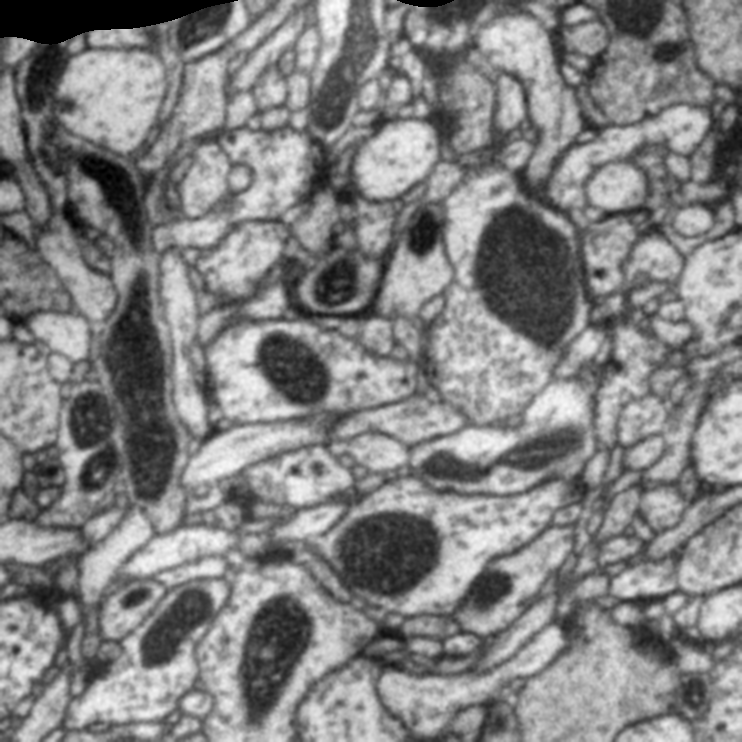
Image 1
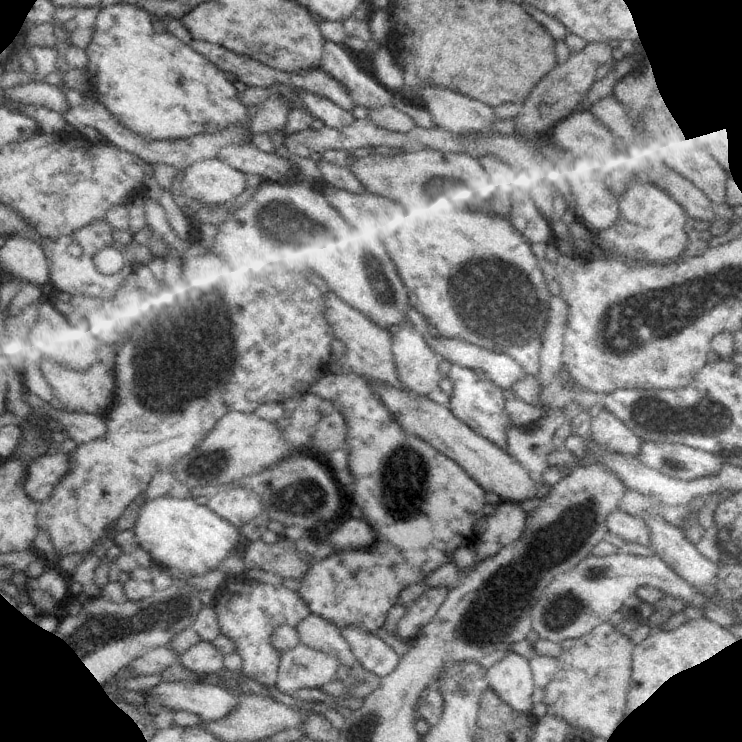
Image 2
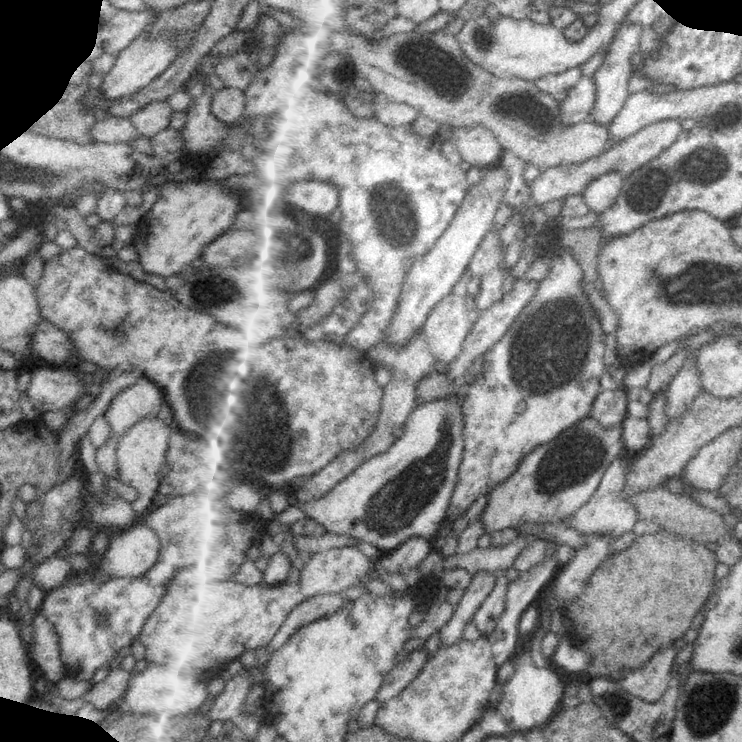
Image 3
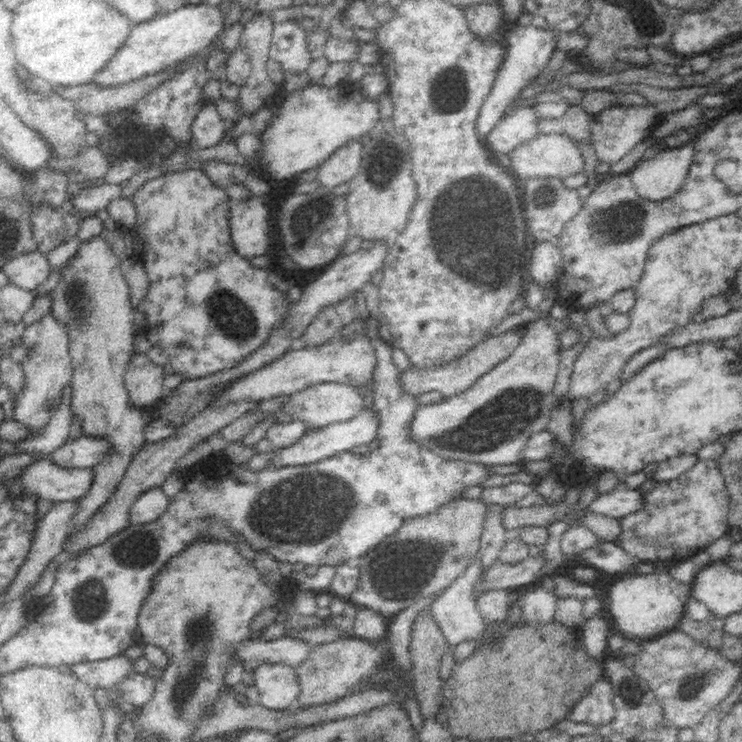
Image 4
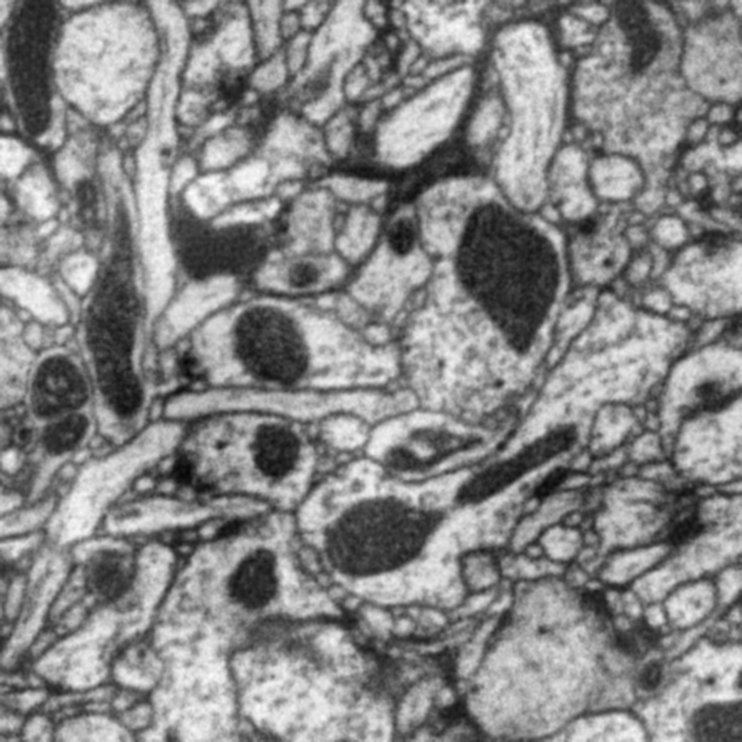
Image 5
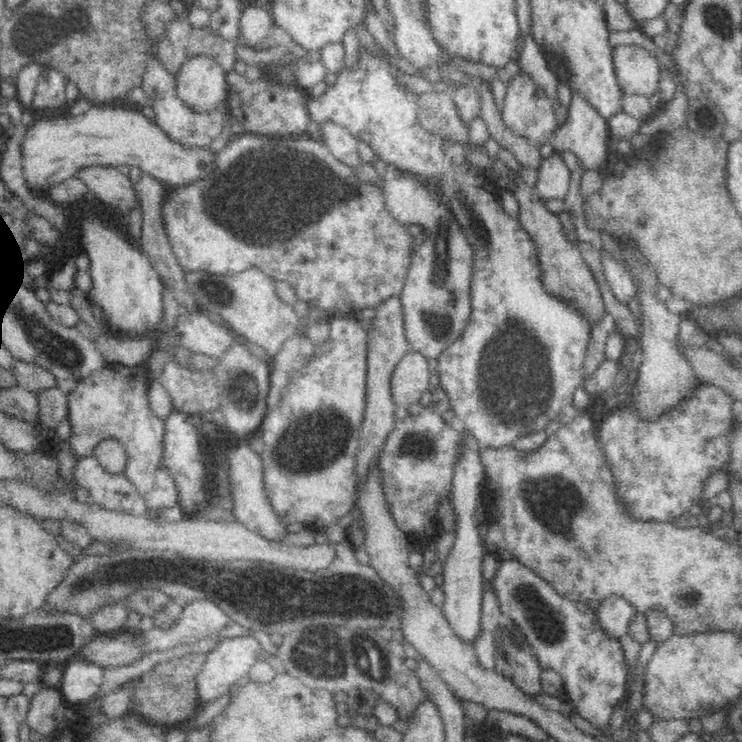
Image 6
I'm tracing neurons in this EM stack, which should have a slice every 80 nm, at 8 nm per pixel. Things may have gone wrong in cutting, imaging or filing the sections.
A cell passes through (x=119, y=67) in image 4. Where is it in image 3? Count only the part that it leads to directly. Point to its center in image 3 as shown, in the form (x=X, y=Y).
(x=134, y=69)

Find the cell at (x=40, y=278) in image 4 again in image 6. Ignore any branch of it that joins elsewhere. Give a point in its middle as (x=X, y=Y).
(x=234, y=656)

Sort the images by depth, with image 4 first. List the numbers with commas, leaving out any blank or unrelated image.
4, 3, 2, 1, 6, 5

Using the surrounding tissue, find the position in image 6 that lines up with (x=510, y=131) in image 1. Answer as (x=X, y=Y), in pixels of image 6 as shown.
(x=123, y=181)

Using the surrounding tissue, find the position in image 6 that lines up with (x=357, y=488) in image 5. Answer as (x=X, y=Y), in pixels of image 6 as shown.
(x=468, y=376)

